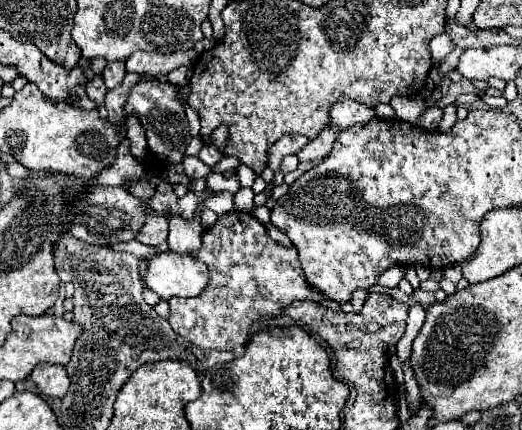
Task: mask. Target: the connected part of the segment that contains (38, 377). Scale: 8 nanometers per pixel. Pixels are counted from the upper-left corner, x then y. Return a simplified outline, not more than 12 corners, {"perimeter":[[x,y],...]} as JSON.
{"perimeter":[[41,363],[31,381],[47,397],[63,399],[69,377],[63,365]]}

